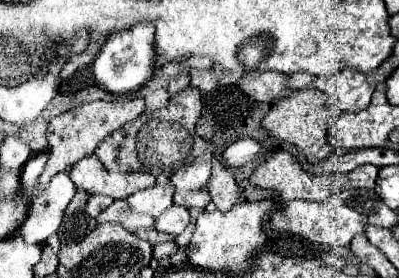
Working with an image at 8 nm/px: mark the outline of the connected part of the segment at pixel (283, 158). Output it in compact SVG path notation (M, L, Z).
M276 151L268 161L256 167L250 183L276 191L282 201L324 201L332 193L332 179L332 175L308 175L292 153Z

